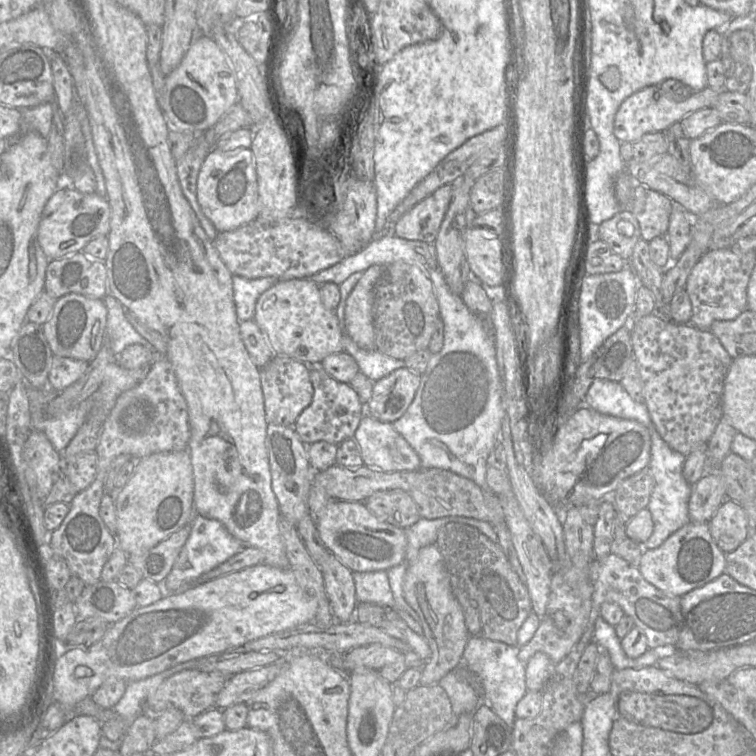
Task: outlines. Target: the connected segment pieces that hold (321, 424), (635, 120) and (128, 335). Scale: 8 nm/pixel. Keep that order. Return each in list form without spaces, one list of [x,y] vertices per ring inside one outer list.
[[[308,364],[310,380],[314,388],[311,403],[302,411],[292,426],[300,439],[306,444],[326,441],[339,445],[353,438],[361,418],[367,414],[358,394],[348,383],[335,380],[321,367],[321,364]]]
[[[659,85],[646,86],[630,95],[619,106],[614,119],[614,135],[620,142],[634,143],[646,133],[665,132],[687,115],[712,107],[719,92],[707,86],[684,100],[677,100],[663,91]]]
[[[106,295],[103,301],[108,311],[105,341],[115,355],[120,354],[127,346],[132,344],[151,348],[150,343],[133,328],[126,317],[126,309],[116,298]]]

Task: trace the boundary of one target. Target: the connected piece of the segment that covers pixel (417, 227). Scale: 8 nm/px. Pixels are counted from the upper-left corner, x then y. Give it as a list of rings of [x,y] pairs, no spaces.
[[[451,184],[437,188],[400,217],[394,225],[395,235],[406,240],[434,243],[451,195]]]

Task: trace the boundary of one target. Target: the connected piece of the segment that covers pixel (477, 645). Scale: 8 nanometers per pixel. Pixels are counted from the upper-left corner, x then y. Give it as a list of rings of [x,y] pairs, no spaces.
[[[470,636],[462,655],[462,666],[476,676],[480,685],[479,694],[482,702],[486,702],[491,709],[512,730],[516,719],[517,703],[526,694],[526,666],[518,658],[519,647],[510,646],[500,641]]]

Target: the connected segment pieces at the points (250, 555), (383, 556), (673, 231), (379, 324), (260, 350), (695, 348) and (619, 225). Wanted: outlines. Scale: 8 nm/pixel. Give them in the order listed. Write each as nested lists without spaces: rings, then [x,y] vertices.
[[[245,547],[227,561],[204,573],[196,581],[188,582],[188,584],[182,585],[174,593],[184,592],[196,585],[202,584],[216,577],[236,572],[246,567],[258,565],[260,563],[263,563],[264,560],[265,552],[263,550],[255,547]]]
[[[331,500],[315,524],[326,548],[352,572],[387,571],[405,560],[405,529],[380,521],[363,502]]]
[[[674,206],[669,218],[666,238],[670,261],[676,261],[691,239],[692,216],[679,206]]]
[[[396,261],[382,265],[384,269],[374,287],[373,326],[375,349],[404,360],[417,351],[428,348],[439,307],[431,281],[414,264]]]
[[[254,320],[241,321],[239,331],[250,359],[258,368],[263,368],[274,356],[267,337]]]
[[[633,312],[629,325],[645,405],[657,432],[672,450],[684,456],[697,447],[706,446],[723,417],[724,380],[733,359],[714,334],[698,329],[691,323],[677,324],[655,312],[634,320]]]
[[[623,209],[598,225],[598,239],[625,261],[631,257],[640,238],[639,223],[630,209]]]

